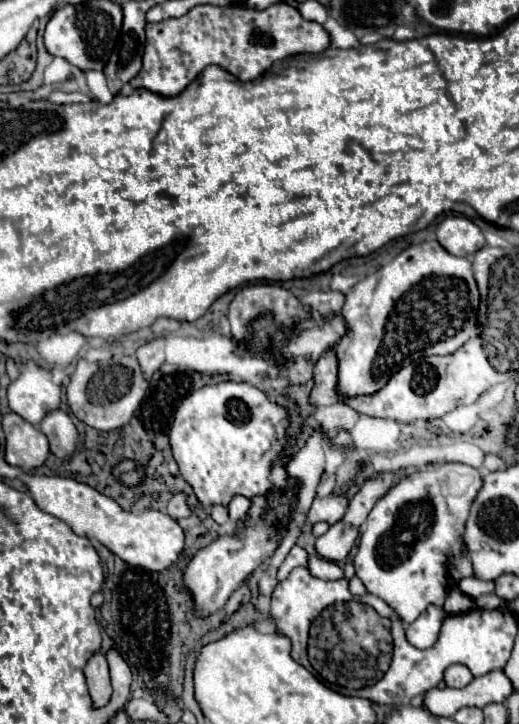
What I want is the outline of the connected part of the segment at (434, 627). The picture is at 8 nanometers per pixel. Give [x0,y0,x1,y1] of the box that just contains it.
[406,608,446,648]

